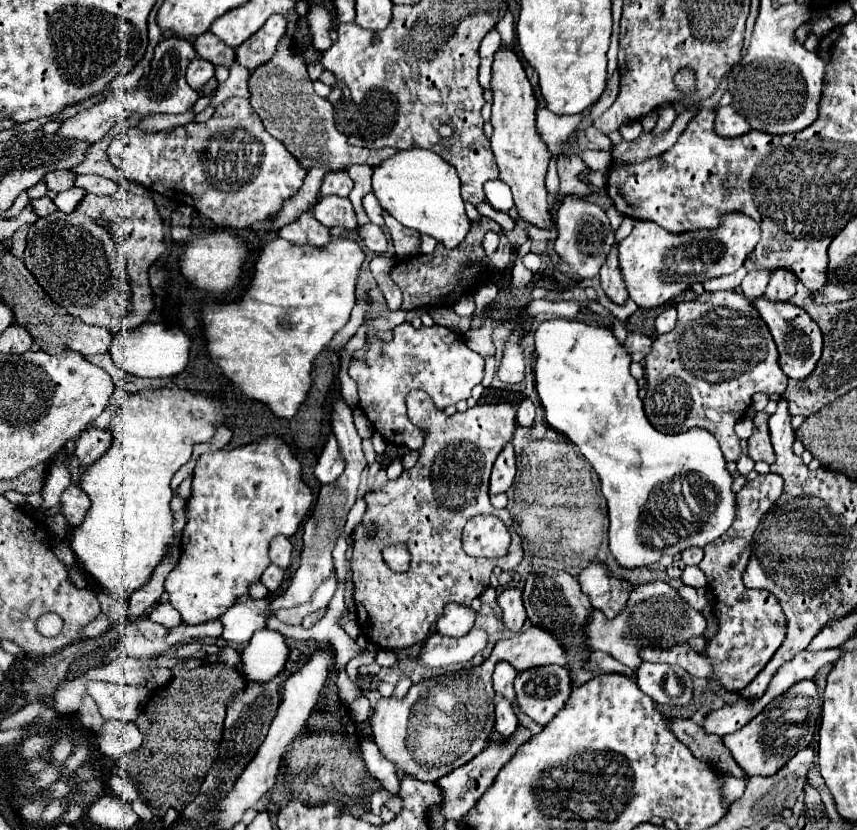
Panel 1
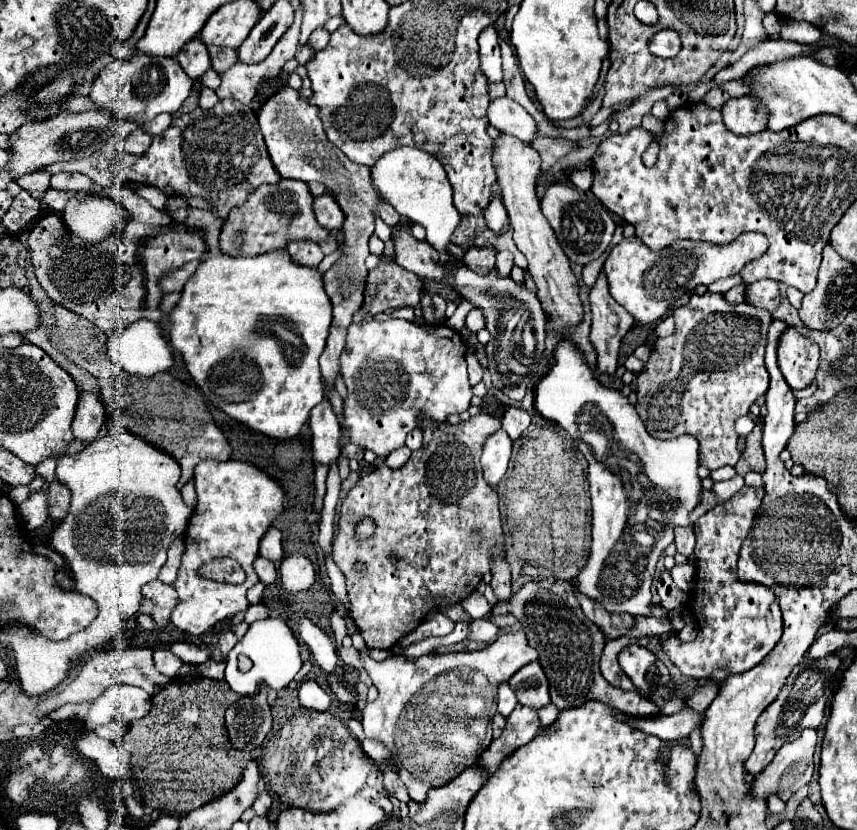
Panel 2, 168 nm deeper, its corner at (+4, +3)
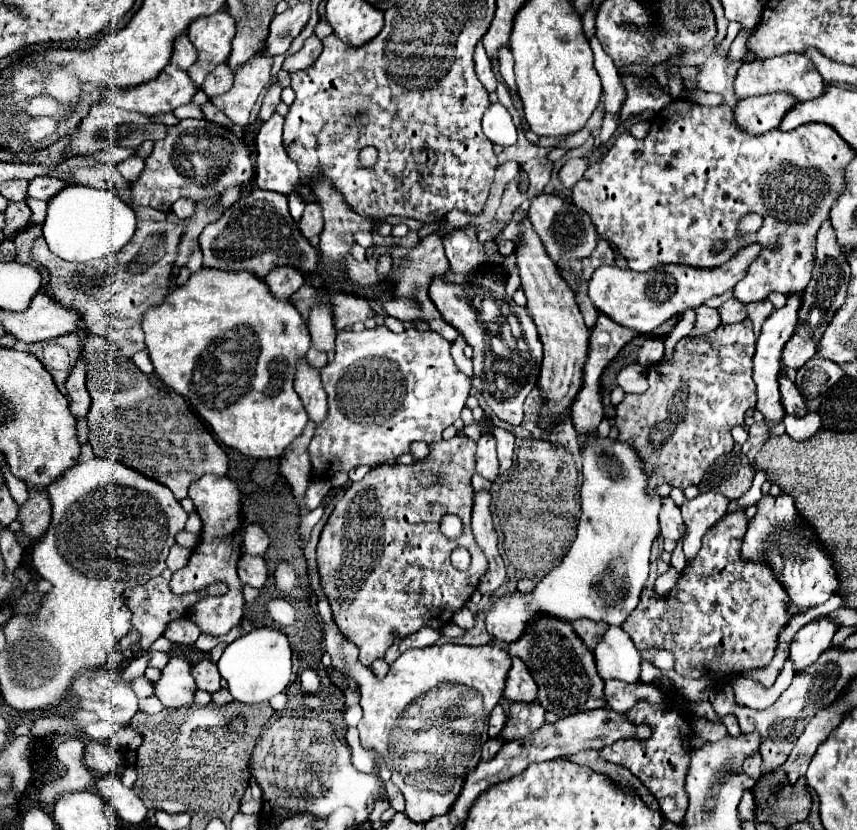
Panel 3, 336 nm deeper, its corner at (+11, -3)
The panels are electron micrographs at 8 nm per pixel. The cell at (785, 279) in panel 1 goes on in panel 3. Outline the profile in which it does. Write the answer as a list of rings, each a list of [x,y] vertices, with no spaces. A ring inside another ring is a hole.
[[[735,298],[727,300],[727,302],[719,308],[719,312],[721,312],[721,322],[723,322],[723,324],[741,322],[741,320],[745,320],[745,318],[747,318],[745,304],[741,304],[741,302],[739,302],[739,300],[735,300]]]

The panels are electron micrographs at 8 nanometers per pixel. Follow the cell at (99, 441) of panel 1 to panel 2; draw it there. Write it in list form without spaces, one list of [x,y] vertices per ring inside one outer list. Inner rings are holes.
[[[84,390],[80,392],[78,400],[80,402],[76,406],[76,416],[72,422],[74,438],[82,442],[92,442],[104,424],[104,404],[94,392]]]

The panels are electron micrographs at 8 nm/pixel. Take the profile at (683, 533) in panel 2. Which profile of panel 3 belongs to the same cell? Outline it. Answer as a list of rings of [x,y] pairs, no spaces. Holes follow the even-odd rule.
[[[669,496],[663,498],[663,508],[661,508],[661,514],[659,514],[659,524],[661,524],[661,538],[665,538],[665,540],[677,542],[683,536],[683,532],[685,532],[679,506]]]

